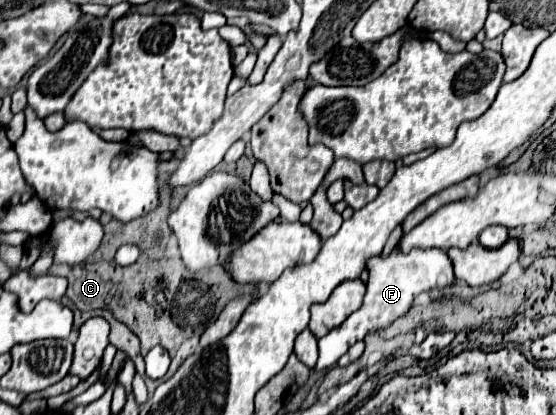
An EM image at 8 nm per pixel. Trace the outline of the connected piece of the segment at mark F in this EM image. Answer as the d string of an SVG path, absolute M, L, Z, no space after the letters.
M395 249L389 257L369 259L367 269L369 269L369 279L367 279L367 295L363 305L355 313L351 313L337 329L331 329L325 337L319 339L319 361L313 371L323 371L333 367L337 359L343 353L347 353L351 345L355 345L355 341L361 341L367 333L375 333L383 327L389 327L393 321L403 317L411 309L413 299L419 293L441 289L439 287L441 283L445 283L447 287L455 283L453 261L449 261L447 251L443 249L425 249L425 251L413 249L409 253L401 253Z

